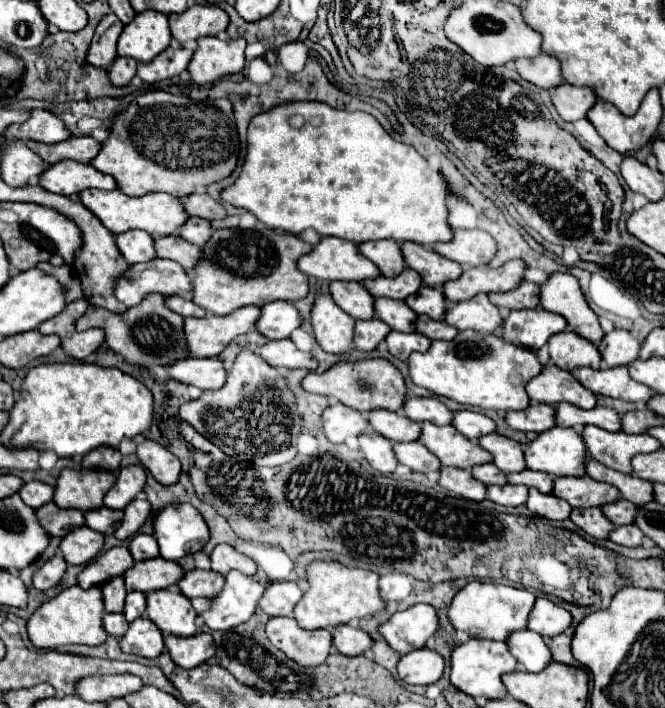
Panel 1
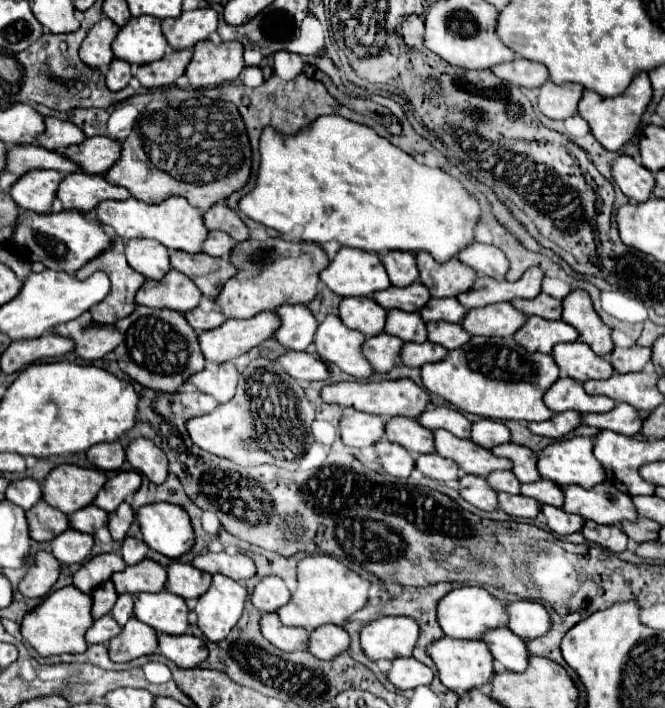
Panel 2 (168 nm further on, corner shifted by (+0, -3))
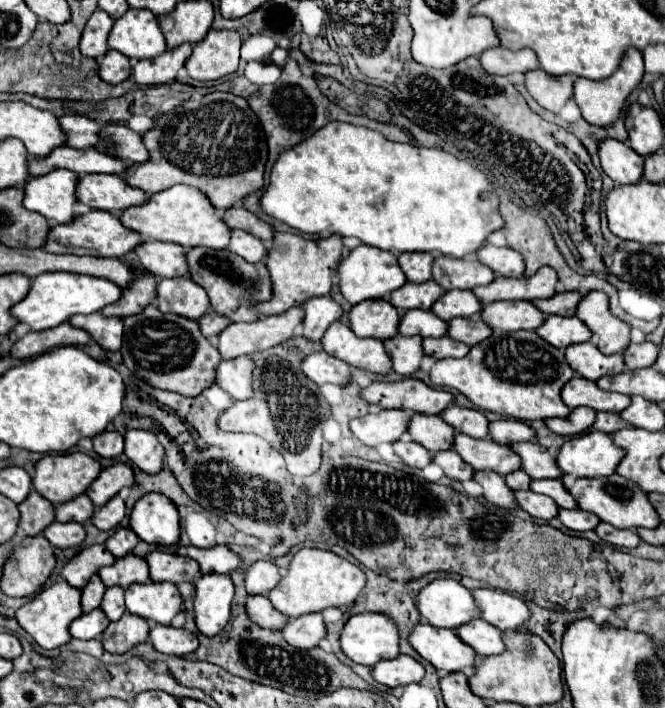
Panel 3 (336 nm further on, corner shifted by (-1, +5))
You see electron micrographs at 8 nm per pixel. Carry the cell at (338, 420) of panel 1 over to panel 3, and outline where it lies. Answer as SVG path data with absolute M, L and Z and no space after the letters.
M382 410L378 414L366 414L350 422L352 434L366 446L378 446L384 442L400 440L408 430L412 412L406 410Z

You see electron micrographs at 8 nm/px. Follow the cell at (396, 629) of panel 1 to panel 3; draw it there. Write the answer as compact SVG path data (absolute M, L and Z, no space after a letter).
M372 612L350 616L340 632L340 648L352 662L364 666L396 658L400 654L396 624Z

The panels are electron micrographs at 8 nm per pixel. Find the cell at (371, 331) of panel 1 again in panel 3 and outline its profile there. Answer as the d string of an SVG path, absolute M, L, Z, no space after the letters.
M398 334L386 340L384 348L394 362L394 372L398 372L400 376L412 376L416 370L420 370L420 362L426 356L420 336L406 338Z

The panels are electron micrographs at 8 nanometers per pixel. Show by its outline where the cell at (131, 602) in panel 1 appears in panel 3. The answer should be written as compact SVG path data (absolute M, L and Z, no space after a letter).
M112 586L104 592L104 598L100 602L100 610L104 610L104 614L108 616L108 620L120 620L120 616L124 614L126 606L124 606L124 590L120 586Z

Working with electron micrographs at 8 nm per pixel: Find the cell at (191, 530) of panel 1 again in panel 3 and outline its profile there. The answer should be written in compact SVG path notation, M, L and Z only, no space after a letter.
M156 492L142 496L134 504L130 512L130 528L140 540L156 546L174 546L180 540L178 510L168 498Z

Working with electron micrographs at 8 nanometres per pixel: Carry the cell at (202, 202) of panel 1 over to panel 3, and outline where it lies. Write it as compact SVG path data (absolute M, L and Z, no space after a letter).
M234 206L224 214L224 220L230 228L238 228L238 230L246 230L254 236L258 236L262 242L270 242L274 238L274 228L270 224L266 224L264 220L260 220L258 216L254 216L252 212Z

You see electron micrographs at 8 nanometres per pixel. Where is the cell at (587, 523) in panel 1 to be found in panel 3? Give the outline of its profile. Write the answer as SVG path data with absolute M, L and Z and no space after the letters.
M606 522L598 524L596 534L604 542L618 546L618 548L636 548L640 544L640 536L636 530L620 530L620 528L614 528L612 524L606 524Z

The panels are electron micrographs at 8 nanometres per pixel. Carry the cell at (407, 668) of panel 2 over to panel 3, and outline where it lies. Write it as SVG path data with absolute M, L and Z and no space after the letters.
M398 654L394 660L382 660L372 666L372 678L388 688L406 686L424 678L424 666L410 656Z

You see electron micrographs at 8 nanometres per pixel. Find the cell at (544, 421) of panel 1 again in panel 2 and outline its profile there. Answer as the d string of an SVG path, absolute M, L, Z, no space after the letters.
M567 410L567 412L559 412L555 414L551 420L545 420L545 422L535 422L535 424L527 424L527 428L533 432L533 434L539 434L539 436L547 436L547 438L563 438L567 436L573 428L579 426L579 412L573 412L573 410Z

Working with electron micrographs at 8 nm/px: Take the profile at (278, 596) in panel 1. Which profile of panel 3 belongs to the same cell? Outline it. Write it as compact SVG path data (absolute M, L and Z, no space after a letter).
M260 560L246 570L244 586L248 594L268 594L280 582L280 570L276 564Z

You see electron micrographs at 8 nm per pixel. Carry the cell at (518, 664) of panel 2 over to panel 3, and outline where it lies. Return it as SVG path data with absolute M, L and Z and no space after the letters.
M470 620L468 624L462 624L456 630L456 634L460 634L460 640L472 646L480 656L492 656L504 652L502 632L492 624L486 624L484 620Z

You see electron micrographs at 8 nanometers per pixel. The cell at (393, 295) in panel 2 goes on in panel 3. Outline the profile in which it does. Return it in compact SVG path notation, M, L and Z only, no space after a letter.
M428 280L422 284L406 282L404 288L390 294L390 304L396 306L398 310L414 310L414 308L430 310L432 304L442 294L444 294L444 290L438 284L434 284L434 280Z

